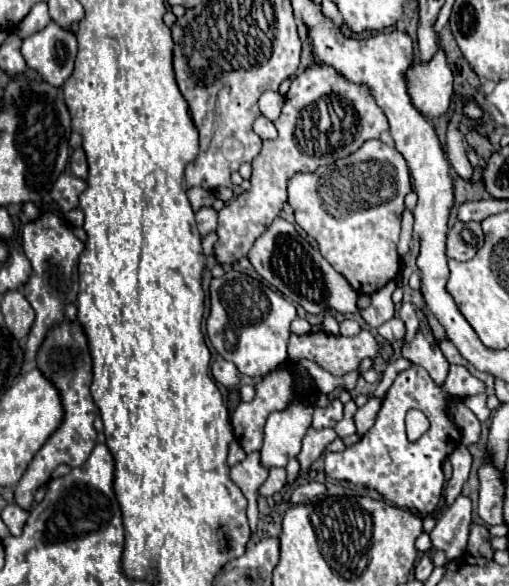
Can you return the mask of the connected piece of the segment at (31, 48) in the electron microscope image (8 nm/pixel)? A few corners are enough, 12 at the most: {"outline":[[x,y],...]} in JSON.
{"outline":[[50,21],[22,41],[26,65],[60,87],[76,35]]}

